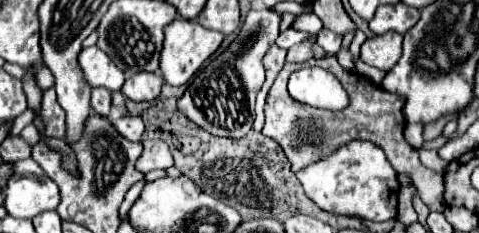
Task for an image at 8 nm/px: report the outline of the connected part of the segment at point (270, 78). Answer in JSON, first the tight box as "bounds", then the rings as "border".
{"bounds":[253,45,285,131],"border":[[[273,45],[265,53],[265,57],[263,57],[263,65],[265,65],[265,71],[267,71],[267,79],[265,79],[265,83],[263,83],[263,87],[261,87],[259,95],[257,95],[257,105],[255,105],[257,117],[255,117],[255,123],[253,123],[253,129],[255,131],[261,131],[263,129],[263,119],[265,119],[263,117],[263,105],[265,105],[265,97],[267,97],[267,91],[271,89],[275,77],[279,75],[279,71],[285,65],[285,49],[279,49],[277,45]]]}

